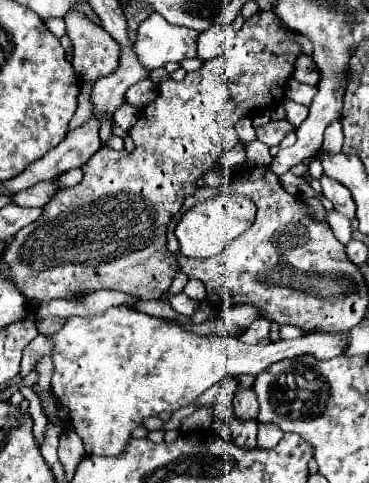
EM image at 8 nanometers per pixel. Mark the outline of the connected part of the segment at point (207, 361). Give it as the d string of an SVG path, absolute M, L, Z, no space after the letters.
M109 307L97 317L69 317L65 327L53 337L53 377L51 391L69 409L71 429L83 439L87 455L119 455L131 439L131 431L141 425L143 419L155 417L161 411L177 411L183 405L193 403L203 391L219 383L225 375L259 375L269 365L311 355L317 361L329 361L347 351L349 343L345 335L329 333L303 333L299 339L281 339L277 343L247 345L237 337L203 337L181 329L175 323L165 323L159 317L139 313L129 307Z

